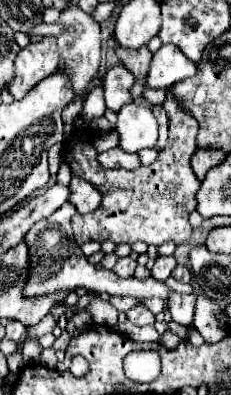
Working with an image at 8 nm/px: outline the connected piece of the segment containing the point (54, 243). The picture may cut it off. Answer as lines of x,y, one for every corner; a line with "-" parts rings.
64,203
58,211
54,211
50,217
38,221
28,231
26,243
30,247
32,263
28,267
28,281
24,287
26,297
46,295
46,293
54,293
60,289
74,291
76,287
86,287
88,291
108,293
108,295
130,295
130,297
138,297
138,299
146,299
146,297
168,299
168,295
172,291
162,281
156,281
154,277
150,277
146,281
140,281
136,277
122,279
122,277
116,277
116,273
112,273
108,269
100,269
96,265
90,265
82,253
82,249
76,243
68,243
68,239
72,239
70,219
74,213
76,213
76,207
72,203

